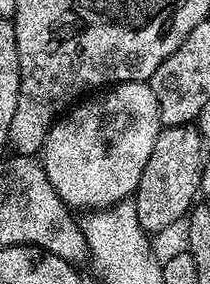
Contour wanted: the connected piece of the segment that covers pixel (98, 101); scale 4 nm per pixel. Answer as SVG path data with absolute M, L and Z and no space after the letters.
M150 82L108 86L102 93L76 102L49 129L41 152L47 180L71 209L102 209L132 198L141 181L141 173L145 173L149 153L153 153L153 145L157 145L160 130L159 106Z

